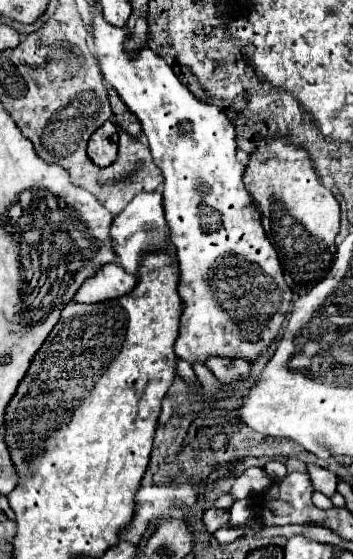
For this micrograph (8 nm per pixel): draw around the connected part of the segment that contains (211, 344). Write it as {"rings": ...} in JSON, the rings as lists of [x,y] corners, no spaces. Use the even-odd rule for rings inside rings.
{"rings":[[[96,16],[96,24],[94,24],[94,44],[96,44],[96,52],[98,52],[98,60],[100,60],[100,68],[102,68],[102,74],[106,78],[106,82],[120,94],[120,98],[124,100],[124,104],[130,108],[132,114],[136,114],[136,118],[140,120],[142,124],[142,132],[146,134],[148,138],[148,144],[150,144],[150,150],[152,150],[152,158],[154,158],[154,164],[162,170],[162,174],[166,176],[166,184],[164,184],[164,212],[166,212],[166,222],[168,222],[168,228],[170,228],[170,240],[172,244],[176,246],[176,258],[178,258],[178,266],[180,266],[180,284],[178,284],[178,294],[182,298],[182,306],[184,306],[184,312],[180,316],[180,334],[178,334],[178,340],[176,340],[176,346],[174,346],[174,352],[178,358],[184,358],[188,362],[194,362],[194,360],[200,360],[204,362],[208,356],[236,356],[236,358],[242,358],[246,362],[252,362],[260,356],[260,352],[264,352],[268,348],[268,344],[274,340],[274,336],[280,332],[280,326],[290,310],[290,300],[292,300],[292,294],[290,294],[290,288],[286,286],[284,282],[284,274],[282,274],[282,268],[280,268],[280,262],[278,262],[278,254],[274,250],[274,246],[270,244],[270,240],[266,238],[266,232],[260,224],[260,214],[256,210],[256,206],[252,204],[246,188],[244,188],[244,182],[242,182],[242,174],[244,174],[244,166],[236,160],[236,132],[234,132],[234,126],[232,122],[226,118],[226,114],[216,108],[216,106],[210,106],[210,104],[204,104],[200,100],[196,100],[186,86],[180,84],[180,80],[174,76],[172,68],[160,58],[156,56],[150,48],[144,48],[140,50],[136,56],[128,56],[124,52],[124,40],[126,40],[128,32],[124,28],[116,28],[116,26],[110,26],[102,16]],[[182,122],[190,122],[192,124],[192,132],[190,134],[178,134],[178,126]]]}

